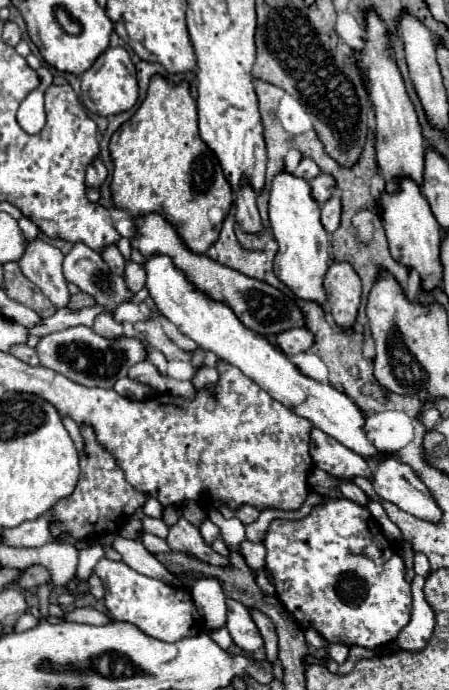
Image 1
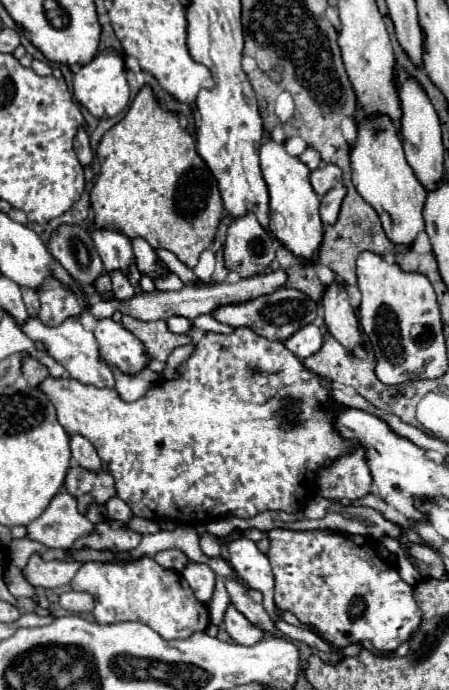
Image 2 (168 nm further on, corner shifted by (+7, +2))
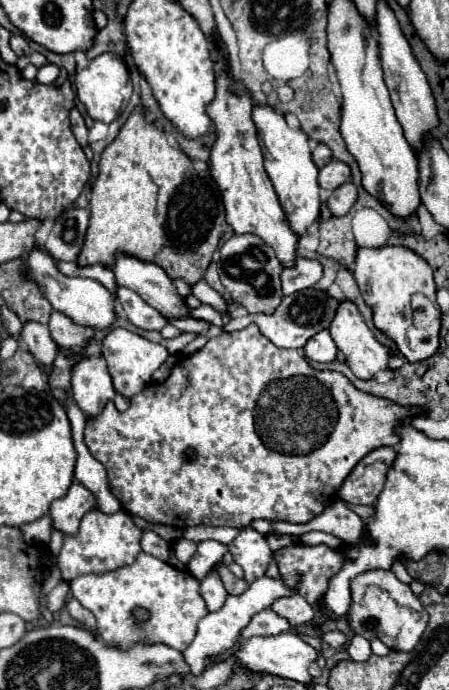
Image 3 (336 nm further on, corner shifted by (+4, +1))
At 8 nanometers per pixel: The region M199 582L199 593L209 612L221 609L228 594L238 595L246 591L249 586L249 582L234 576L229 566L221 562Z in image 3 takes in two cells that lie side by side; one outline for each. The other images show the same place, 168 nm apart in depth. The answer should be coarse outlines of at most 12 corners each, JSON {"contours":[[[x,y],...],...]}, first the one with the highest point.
{"contours":[[[220,562],[214,570],[228,594],[238,595],[249,582],[234,576],[229,566]],[[214,569],[199,580],[209,612],[221,609],[228,592]]]}

